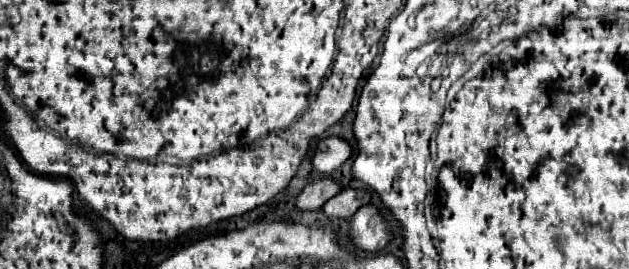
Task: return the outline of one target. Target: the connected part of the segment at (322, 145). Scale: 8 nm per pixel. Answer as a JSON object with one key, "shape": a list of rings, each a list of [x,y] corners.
{"shape":[[[325,137],[317,145],[317,153],[313,157],[313,165],[323,175],[329,175],[339,165],[343,165],[353,155],[353,147],[343,137]]]}

